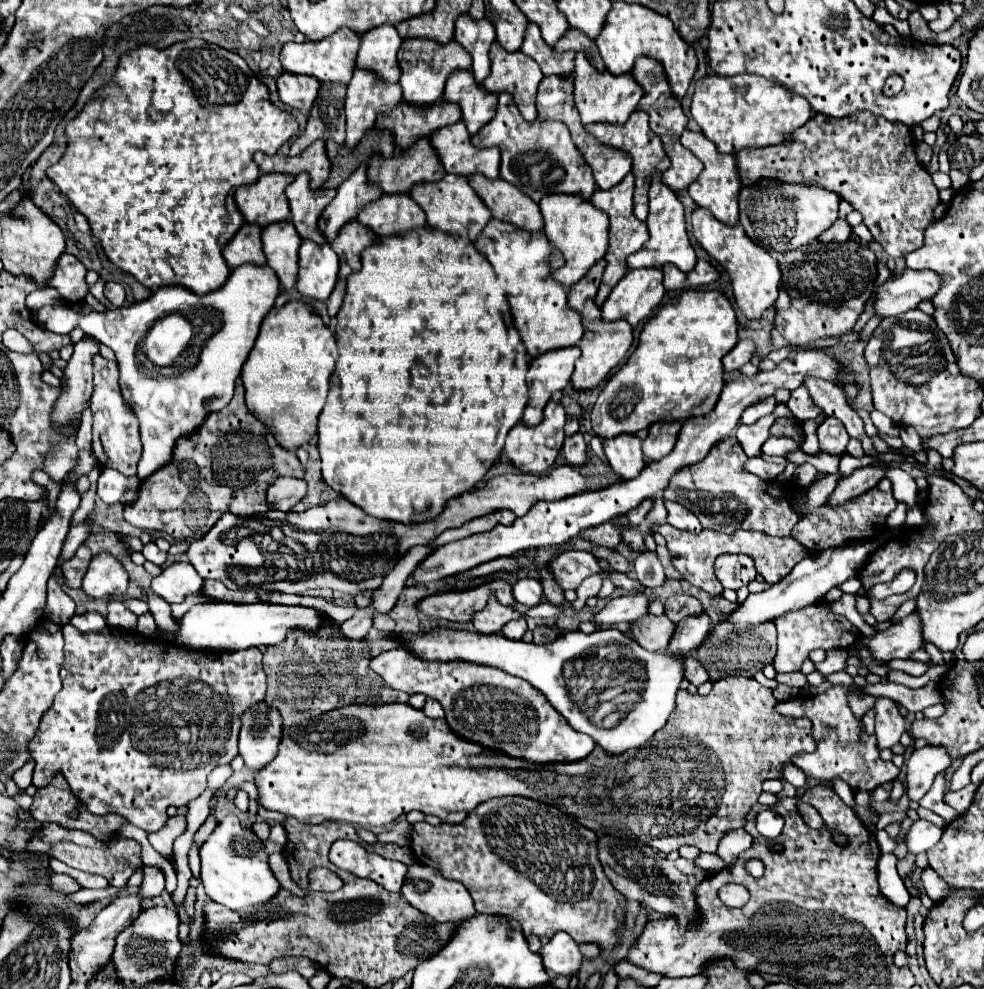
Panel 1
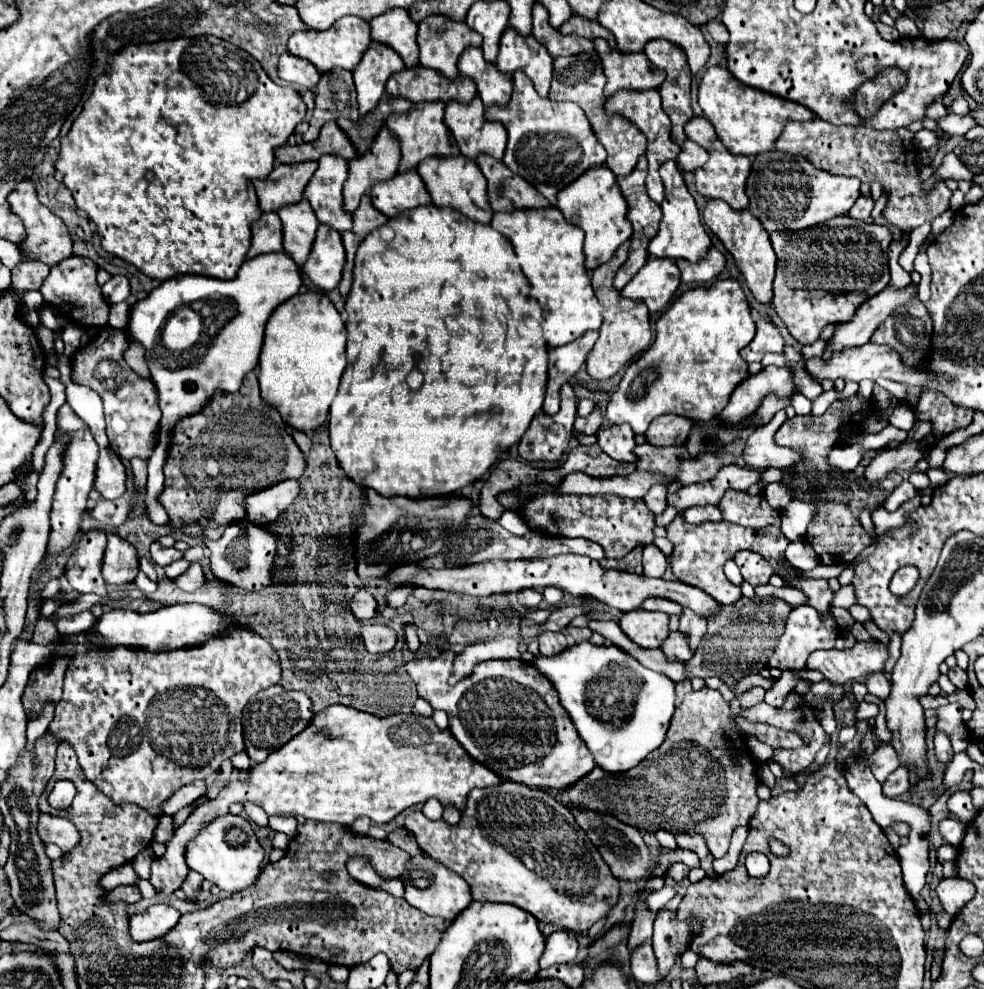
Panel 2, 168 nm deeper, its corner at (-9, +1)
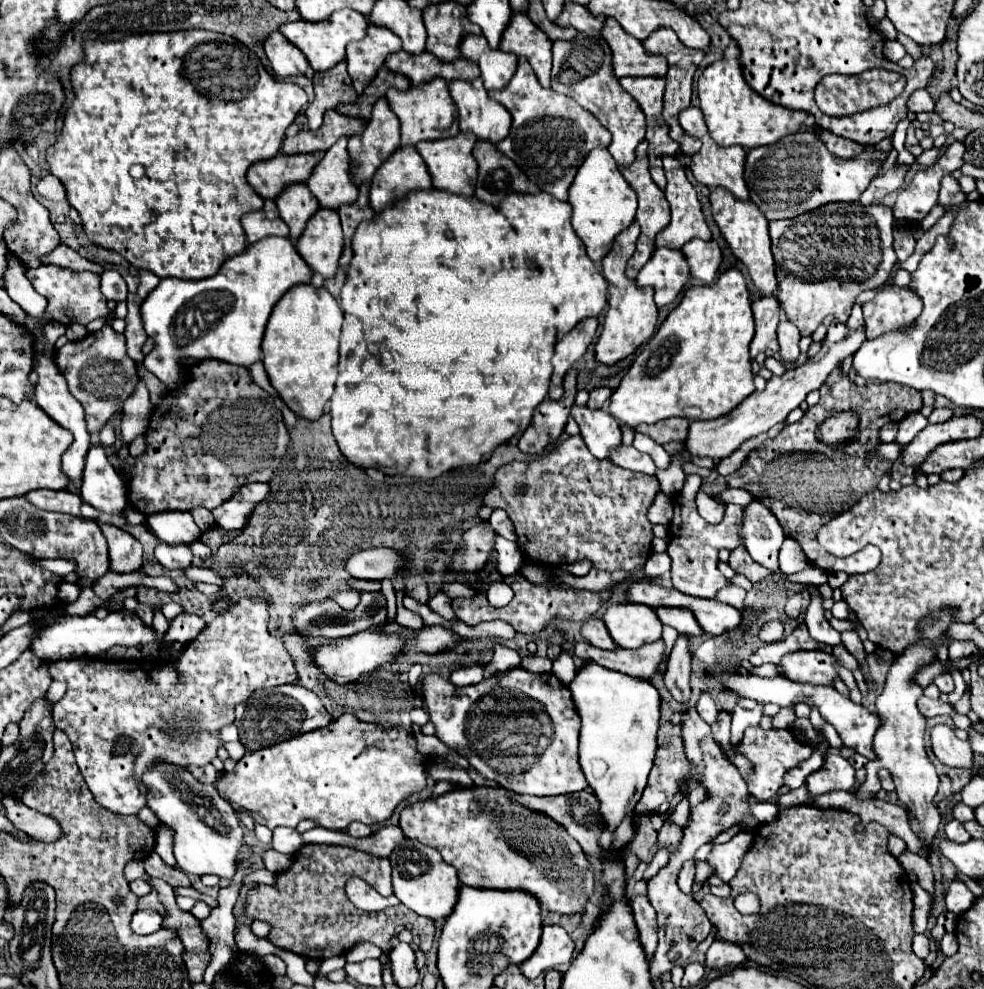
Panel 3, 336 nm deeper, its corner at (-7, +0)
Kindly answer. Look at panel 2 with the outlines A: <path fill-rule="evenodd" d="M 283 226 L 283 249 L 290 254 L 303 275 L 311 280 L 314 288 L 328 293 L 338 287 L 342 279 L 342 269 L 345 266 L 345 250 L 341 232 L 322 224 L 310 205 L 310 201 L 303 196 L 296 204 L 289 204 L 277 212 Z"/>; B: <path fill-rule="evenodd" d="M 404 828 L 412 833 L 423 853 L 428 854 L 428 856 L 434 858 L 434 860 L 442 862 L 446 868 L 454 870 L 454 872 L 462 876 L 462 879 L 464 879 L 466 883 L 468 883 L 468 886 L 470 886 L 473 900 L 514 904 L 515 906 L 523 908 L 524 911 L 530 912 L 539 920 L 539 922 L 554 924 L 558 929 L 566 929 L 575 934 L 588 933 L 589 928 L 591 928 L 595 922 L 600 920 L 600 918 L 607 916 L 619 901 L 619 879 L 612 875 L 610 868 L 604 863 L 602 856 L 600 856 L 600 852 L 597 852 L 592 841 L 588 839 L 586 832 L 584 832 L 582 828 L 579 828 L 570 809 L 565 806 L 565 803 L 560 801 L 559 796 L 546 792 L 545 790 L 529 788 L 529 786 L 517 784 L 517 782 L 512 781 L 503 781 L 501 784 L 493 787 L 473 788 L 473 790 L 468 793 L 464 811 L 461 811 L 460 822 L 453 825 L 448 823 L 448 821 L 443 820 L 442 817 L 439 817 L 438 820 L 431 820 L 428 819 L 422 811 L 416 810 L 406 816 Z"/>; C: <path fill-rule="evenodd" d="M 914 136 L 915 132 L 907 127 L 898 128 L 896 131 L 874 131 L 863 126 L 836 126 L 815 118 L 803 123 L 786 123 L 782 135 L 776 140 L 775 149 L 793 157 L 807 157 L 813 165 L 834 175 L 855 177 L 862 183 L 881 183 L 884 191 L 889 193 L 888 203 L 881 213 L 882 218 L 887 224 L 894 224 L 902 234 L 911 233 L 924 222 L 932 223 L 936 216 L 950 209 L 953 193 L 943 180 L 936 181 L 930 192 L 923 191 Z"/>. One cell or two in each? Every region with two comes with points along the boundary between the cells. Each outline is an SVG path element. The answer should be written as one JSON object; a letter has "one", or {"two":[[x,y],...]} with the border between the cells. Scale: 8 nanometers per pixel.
{"A":{"two":[[321,223],[315,232],[307,257],[301,267]]},"B":"one","C":"one"}

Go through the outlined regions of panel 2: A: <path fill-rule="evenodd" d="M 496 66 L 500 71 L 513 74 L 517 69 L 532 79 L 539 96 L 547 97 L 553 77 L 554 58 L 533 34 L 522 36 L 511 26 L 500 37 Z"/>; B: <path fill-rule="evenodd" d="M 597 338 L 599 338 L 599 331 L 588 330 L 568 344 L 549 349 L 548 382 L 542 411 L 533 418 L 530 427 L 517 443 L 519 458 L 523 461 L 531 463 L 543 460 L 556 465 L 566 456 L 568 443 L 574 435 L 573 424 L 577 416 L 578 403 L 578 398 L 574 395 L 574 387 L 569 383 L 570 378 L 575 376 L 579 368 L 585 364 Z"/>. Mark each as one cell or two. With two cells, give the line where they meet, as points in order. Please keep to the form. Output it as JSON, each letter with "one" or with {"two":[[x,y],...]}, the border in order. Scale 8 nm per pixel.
{"A":"one","B":{"two":[[568,383],[566,382],[560,387],[559,407],[556,411],[550,414],[542,411]]}}

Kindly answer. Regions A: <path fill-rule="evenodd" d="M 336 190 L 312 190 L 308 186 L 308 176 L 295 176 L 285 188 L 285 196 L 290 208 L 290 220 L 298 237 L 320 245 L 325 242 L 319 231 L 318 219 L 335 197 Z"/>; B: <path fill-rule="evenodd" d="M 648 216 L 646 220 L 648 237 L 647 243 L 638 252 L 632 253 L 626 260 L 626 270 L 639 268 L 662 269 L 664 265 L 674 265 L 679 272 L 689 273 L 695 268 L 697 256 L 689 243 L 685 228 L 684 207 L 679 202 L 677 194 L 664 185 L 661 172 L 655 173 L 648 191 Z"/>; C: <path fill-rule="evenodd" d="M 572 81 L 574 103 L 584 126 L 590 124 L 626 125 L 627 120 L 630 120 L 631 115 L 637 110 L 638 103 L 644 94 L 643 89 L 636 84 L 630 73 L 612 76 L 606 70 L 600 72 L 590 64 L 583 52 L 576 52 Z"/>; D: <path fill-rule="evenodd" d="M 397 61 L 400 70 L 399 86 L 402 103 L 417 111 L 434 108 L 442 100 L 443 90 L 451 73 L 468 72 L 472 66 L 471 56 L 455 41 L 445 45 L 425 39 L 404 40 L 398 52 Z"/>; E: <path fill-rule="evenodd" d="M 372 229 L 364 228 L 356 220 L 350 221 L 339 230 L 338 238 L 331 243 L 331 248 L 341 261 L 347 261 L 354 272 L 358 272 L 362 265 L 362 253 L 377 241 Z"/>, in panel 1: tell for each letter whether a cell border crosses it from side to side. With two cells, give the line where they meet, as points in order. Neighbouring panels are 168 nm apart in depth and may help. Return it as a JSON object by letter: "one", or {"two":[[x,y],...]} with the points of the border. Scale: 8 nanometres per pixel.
{"A":"one","B":"one","C":"one","D":"one","E":"one"}

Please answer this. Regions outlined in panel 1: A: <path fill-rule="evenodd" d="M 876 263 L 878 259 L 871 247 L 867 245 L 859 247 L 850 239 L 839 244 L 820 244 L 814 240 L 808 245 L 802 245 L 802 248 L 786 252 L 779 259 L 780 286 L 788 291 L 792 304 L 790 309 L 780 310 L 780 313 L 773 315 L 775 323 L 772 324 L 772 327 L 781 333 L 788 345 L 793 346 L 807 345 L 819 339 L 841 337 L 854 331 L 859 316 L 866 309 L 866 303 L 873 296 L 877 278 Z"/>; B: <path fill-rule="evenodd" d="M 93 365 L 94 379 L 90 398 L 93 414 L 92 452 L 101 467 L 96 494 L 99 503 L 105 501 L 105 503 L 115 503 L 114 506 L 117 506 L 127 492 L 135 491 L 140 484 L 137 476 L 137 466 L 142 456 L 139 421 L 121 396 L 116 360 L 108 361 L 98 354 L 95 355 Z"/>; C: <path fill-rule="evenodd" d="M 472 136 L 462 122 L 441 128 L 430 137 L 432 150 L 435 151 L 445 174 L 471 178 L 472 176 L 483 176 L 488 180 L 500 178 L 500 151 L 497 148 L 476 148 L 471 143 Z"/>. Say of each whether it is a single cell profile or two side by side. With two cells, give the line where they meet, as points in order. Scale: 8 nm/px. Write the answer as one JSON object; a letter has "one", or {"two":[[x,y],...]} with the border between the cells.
{"A":"one","B":{"two":[[101,468],[114,468],[127,475],[136,474]]},"C":"one"}

